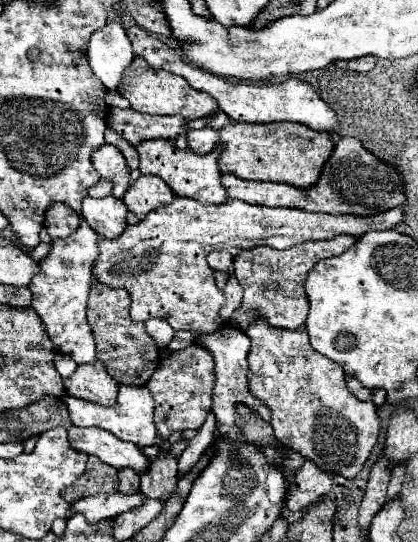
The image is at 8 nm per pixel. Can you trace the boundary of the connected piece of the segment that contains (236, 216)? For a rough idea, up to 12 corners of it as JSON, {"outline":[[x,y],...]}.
{"outline":[[192,198],[100,240],[94,278],[134,322],[210,334],[212,250],[390,230],[362,218]]}

